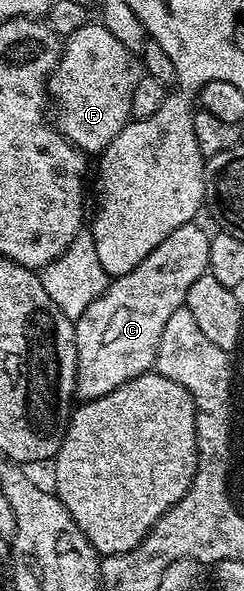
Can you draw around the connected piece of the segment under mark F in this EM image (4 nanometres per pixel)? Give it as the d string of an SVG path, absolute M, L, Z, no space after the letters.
M88 24L77 28L77 32L66 35L61 46L59 63L52 70L49 79L49 98L54 109L55 106L59 109L55 118L53 114L53 122L59 133L88 156L102 154L104 148L115 139L117 132L124 130L127 123L132 121L133 88L137 88L139 77L141 77L140 59L101 24Z

